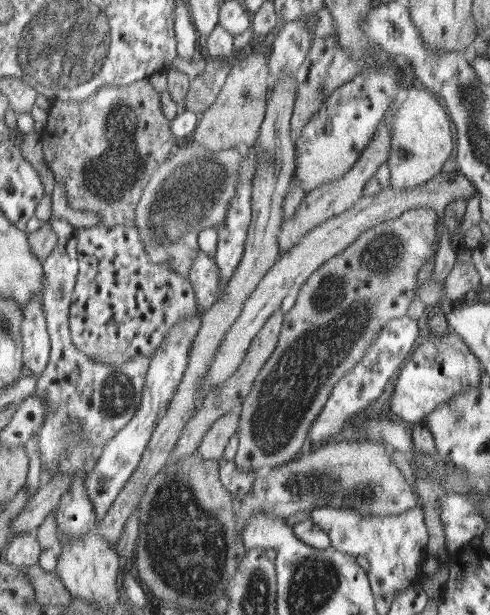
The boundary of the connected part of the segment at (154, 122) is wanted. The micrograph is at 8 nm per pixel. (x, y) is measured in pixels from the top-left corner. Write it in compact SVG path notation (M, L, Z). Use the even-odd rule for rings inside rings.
M140 80L136 84L130 84L124 88L100 88L100 92L94 92L96 96L92 96L92 100L63 100L53 102L48 110L48 120L46 127L40 135L40 143L44 160L55 174L56 182L62 182L66 187L67 202L74 211L84 210L84 212L98 212L100 215L100 224L104 224L106 228L112 226L136 226L135 210L139 206L139 200L143 196L143 190L151 180L151 176L155 174L170 155L175 151L175 147L180 143L175 138L175 132L172 128L172 121L168 120L168 112L164 112L164 96L160 96L160 92L156 92L156 84L152 84L152 80Z

